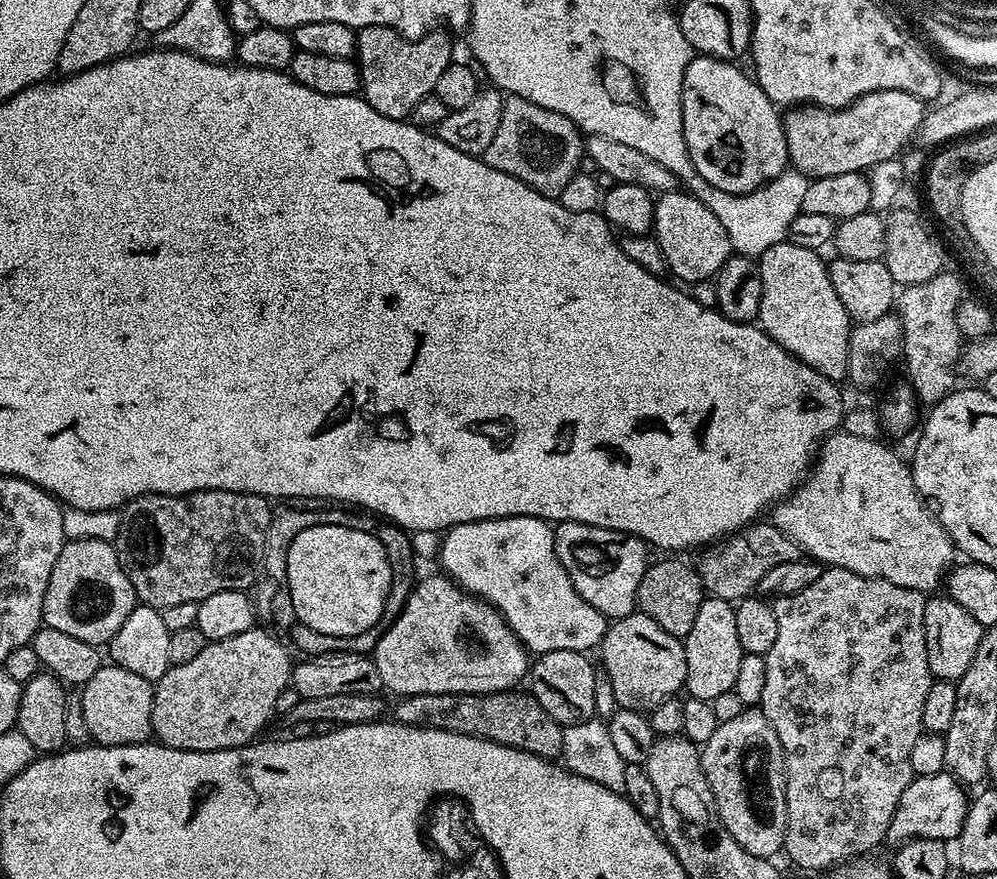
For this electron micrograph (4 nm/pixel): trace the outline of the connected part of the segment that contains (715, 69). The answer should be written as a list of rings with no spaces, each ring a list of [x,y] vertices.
[[[693,55],[682,78],[682,94],[690,98],[690,124],[696,127],[694,136],[694,159],[698,174],[719,192],[746,194],[778,178],[789,167],[788,147],[784,133],[782,112],[773,104],[755,79],[740,69],[739,63],[719,60],[713,56]]]

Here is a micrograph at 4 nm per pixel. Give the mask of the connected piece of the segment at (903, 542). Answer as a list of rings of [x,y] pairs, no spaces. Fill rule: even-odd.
[[[843,430],[827,436],[803,484],[771,509],[771,523],[793,540],[801,553],[821,565],[854,570],[854,574],[863,576],[881,576],[886,582],[894,582],[894,586],[935,593],[953,567],[958,549],[918,494],[909,461],[880,443],[879,439],[858,438],[858,434]]]

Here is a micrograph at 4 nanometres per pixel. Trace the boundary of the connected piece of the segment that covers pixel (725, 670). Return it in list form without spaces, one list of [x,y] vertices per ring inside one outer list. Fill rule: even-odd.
[[[708,596],[698,606],[698,615],[694,618],[694,626],[682,637],[686,654],[686,682],[684,688],[693,700],[711,702],[718,694],[732,691],[738,679],[738,665],[742,663],[744,651],[742,642],[738,642],[738,629],[734,614],[733,601]]]

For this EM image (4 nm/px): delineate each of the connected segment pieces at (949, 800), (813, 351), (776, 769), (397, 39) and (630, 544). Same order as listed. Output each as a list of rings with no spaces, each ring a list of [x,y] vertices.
[[[945,770],[929,776],[918,776],[906,786],[906,794],[898,798],[898,810],[890,822],[887,834],[893,845],[899,846],[909,838],[934,838],[945,842],[955,841],[966,822],[970,796],[967,796],[965,785],[961,784],[951,772]]]
[[[785,242],[770,246],[770,250],[758,257],[761,274],[758,324],[767,336],[778,342],[778,346],[806,362],[817,376],[840,382],[848,374],[850,334],[854,322],[846,314],[846,306],[842,306],[838,294],[834,294],[828,264],[820,261],[820,256],[819,251]]]
[[[746,710],[730,722],[720,722],[710,742],[700,748],[700,761],[730,838],[750,854],[775,857],[786,838],[786,774],[784,751],[774,726],[759,710]]]
[[[366,26],[356,33],[355,61],[360,70],[362,99],[386,118],[407,121],[414,106],[435,93],[442,70],[453,63],[452,40],[444,30],[433,30],[417,40],[407,40],[393,28]]]
[[[561,520],[554,528],[556,537],[554,546],[558,550],[558,558],[570,574],[570,582],[574,582],[574,590],[594,606],[609,621],[620,620],[623,616],[628,616],[631,612],[637,611],[638,605],[636,595],[638,586],[642,582],[642,574],[648,569],[650,563],[649,545],[637,536],[631,536],[629,532],[619,532],[618,530],[606,530],[602,526],[590,526],[577,520]]]

